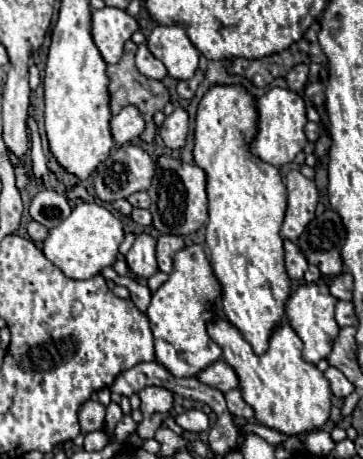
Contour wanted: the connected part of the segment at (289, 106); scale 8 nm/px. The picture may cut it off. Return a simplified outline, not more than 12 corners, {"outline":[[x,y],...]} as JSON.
{"outline":[[275,87],[255,103],[251,153],[275,167],[307,143],[303,99]]}

